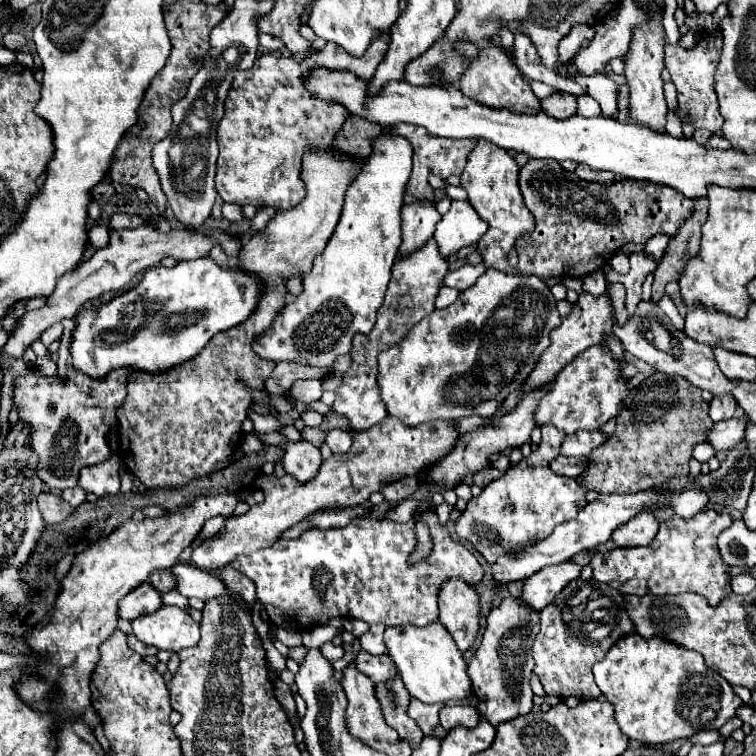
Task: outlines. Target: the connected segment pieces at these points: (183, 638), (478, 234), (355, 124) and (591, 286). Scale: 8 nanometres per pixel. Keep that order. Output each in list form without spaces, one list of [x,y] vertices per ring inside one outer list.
[[[163,605],[151,615],[141,615],[133,621],[133,633],[145,645],[157,649],[179,651],[193,647],[199,639],[199,625],[179,607]]]
[[[453,201],[451,209],[437,223],[433,239],[437,241],[439,253],[443,257],[451,257],[463,247],[475,245],[485,235],[485,231],[487,223],[479,219],[469,201]]]
[[[349,115],[341,131],[333,139],[333,147],[349,153],[357,159],[367,159],[373,153],[373,141],[383,133],[381,125],[369,123],[367,119]]]
[[[595,271],[593,275],[585,275],[583,277],[583,291],[591,293],[591,295],[601,295],[603,289],[605,289],[605,275],[603,275],[603,271]]]

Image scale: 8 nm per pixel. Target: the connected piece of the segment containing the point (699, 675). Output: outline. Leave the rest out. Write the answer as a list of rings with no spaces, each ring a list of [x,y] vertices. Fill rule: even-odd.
[[[639,633],[619,637],[617,643],[605,653],[605,657],[593,667],[593,675],[605,699],[615,707],[615,719],[621,731],[629,739],[647,745],[673,743],[677,739],[689,739],[697,731],[719,729],[727,719],[735,717],[735,711],[743,705],[743,701],[735,695],[733,687],[705,665],[705,659],[699,651],[685,649],[683,645],[677,645],[659,635],[651,639],[645,639]]]

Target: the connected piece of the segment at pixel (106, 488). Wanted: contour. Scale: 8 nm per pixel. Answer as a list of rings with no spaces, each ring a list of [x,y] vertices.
[[[113,455],[105,463],[83,467],[79,477],[79,487],[97,497],[115,495],[119,491],[119,467],[121,459],[117,455]]]

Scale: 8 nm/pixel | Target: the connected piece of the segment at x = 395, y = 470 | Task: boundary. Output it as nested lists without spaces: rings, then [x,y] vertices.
[[[389,415],[377,423],[377,427],[355,433],[353,447],[345,455],[333,455],[323,461],[319,473],[307,483],[301,483],[291,475],[283,475],[281,479],[267,475],[261,477],[255,485],[265,493],[265,501],[261,505],[249,507],[245,515],[227,519],[225,527],[215,537],[205,539],[191,553],[191,563],[199,569],[223,567],[235,561],[239,555],[251,555],[257,549],[273,545],[285,529],[293,527],[309,513],[319,509],[341,509],[367,503],[369,495],[373,491],[381,491],[381,487],[387,483],[409,475],[421,475],[425,467],[431,467],[449,455],[459,439],[461,433],[453,421],[433,421],[417,427],[405,427],[401,421]]]

